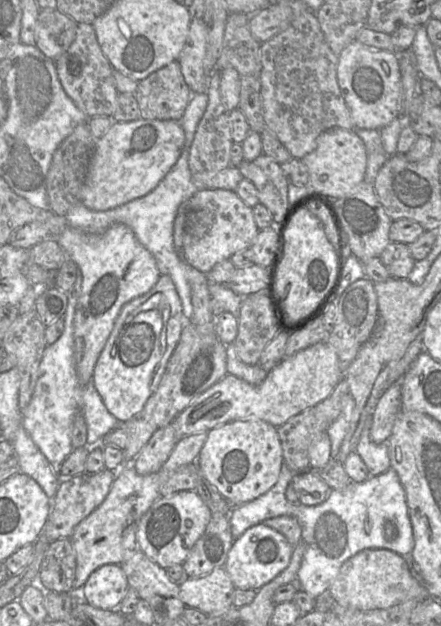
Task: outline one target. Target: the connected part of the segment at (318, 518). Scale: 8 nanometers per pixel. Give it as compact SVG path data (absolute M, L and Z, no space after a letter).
M283 462L281 472L276 484L265 494L258 498L233 507L229 514L231 532L234 539L240 537L250 527L263 523L267 519L291 516L297 519L302 529L302 540L306 544L306 551L297 574L297 580L292 582L298 585L312 598L328 593L328 590L340 572L344 562L364 549L387 549L403 557L411 557L415 540L413 528L409 517L405 490L398 474L389 469L379 476L370 476L366 481L351 482L347 487L339 490L330 490L326 500L316 506L306 506L301 503L290 503L286 498L286 490L292 482L294 473Z

